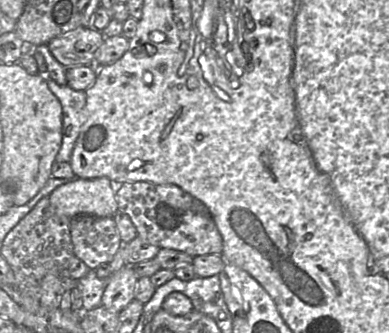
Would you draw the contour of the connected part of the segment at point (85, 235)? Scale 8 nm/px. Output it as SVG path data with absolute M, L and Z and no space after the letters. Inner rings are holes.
M79 214L70 221L74 254L90 270L110 264L123 245L114 217Z

